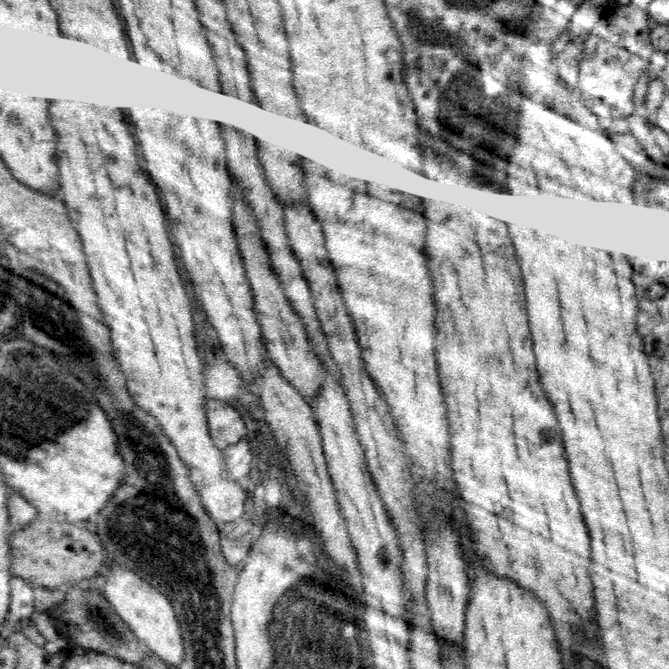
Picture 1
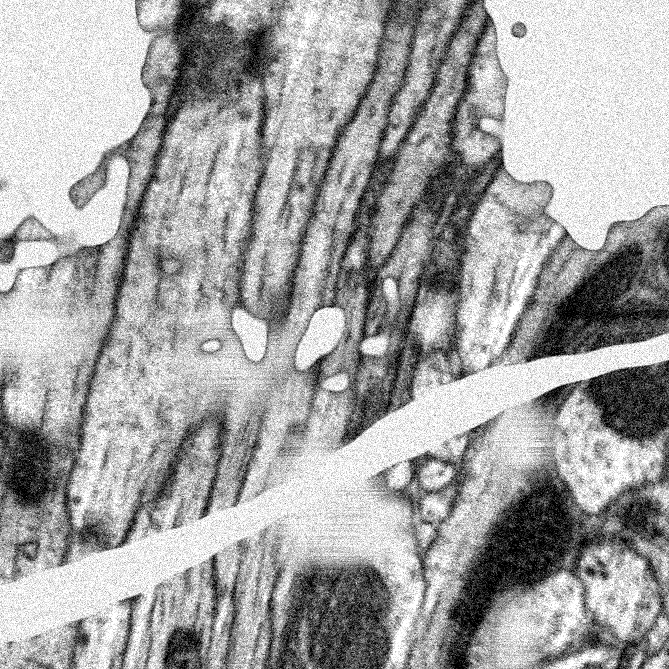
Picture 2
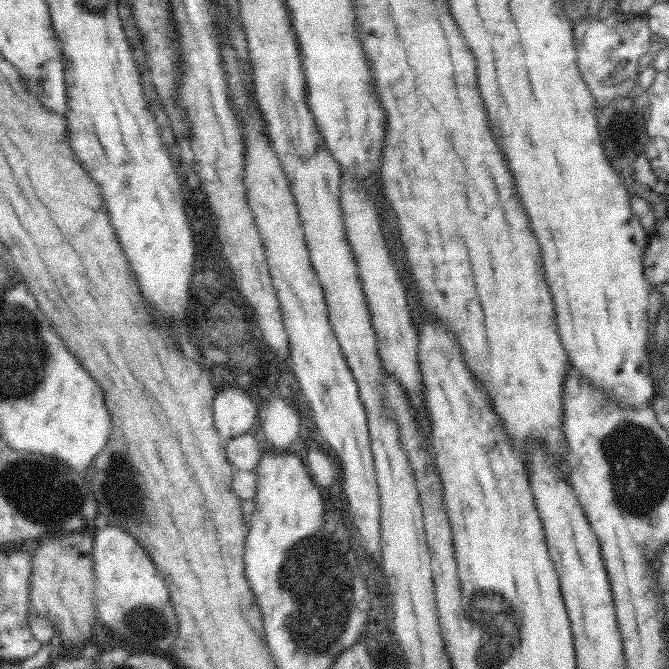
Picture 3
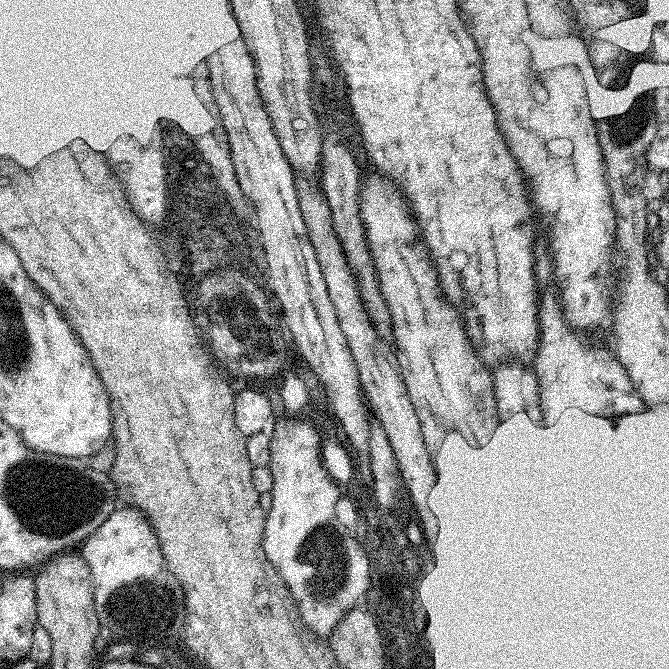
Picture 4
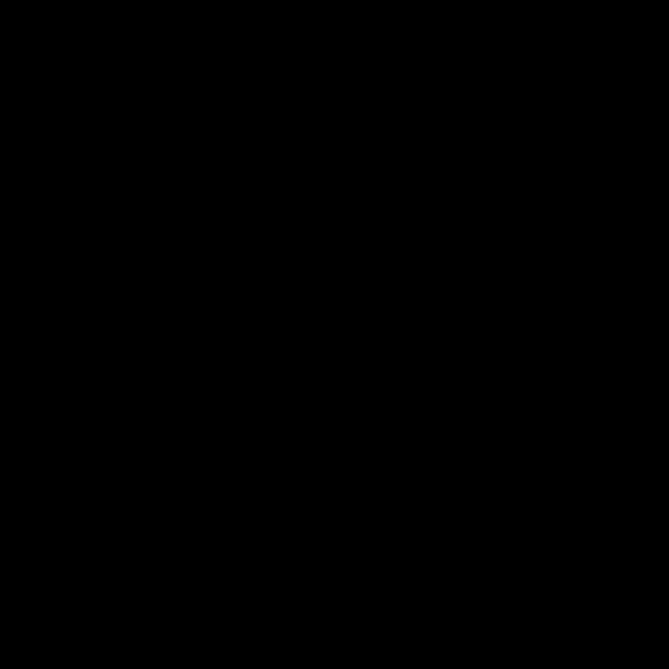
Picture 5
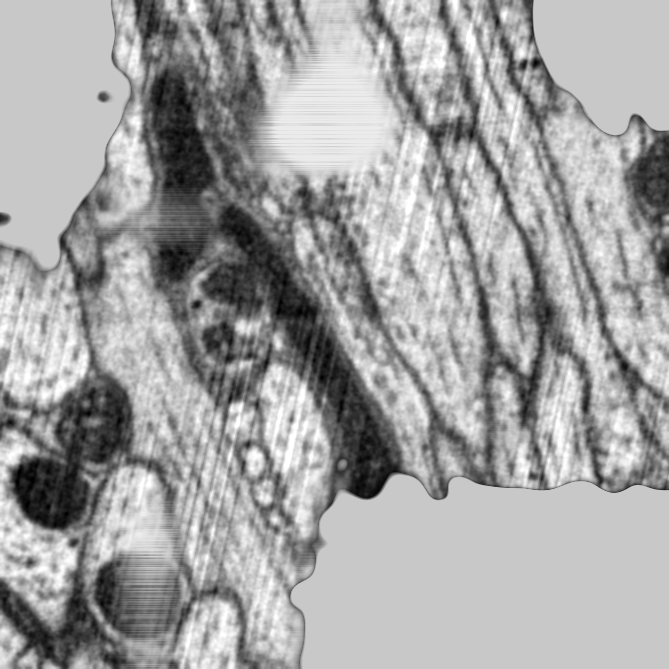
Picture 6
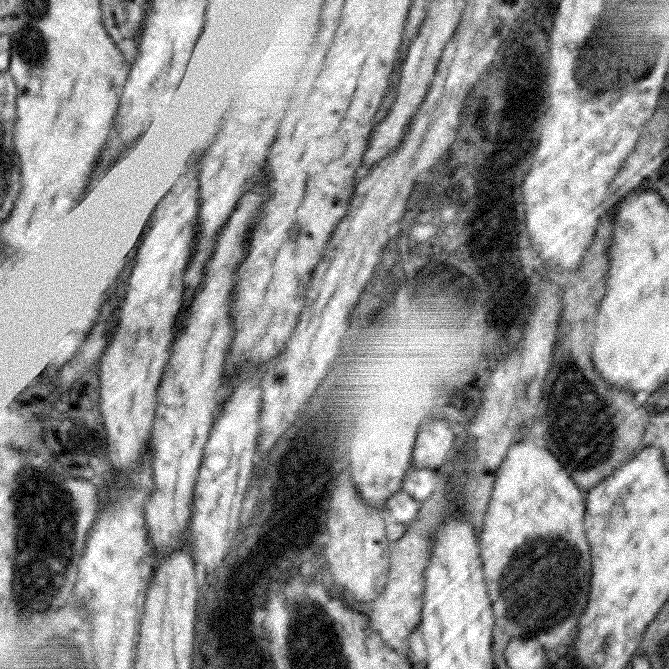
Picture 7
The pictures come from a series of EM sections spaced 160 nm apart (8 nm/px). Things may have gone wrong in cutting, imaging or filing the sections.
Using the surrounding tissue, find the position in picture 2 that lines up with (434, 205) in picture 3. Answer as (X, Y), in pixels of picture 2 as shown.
(225, 179)

